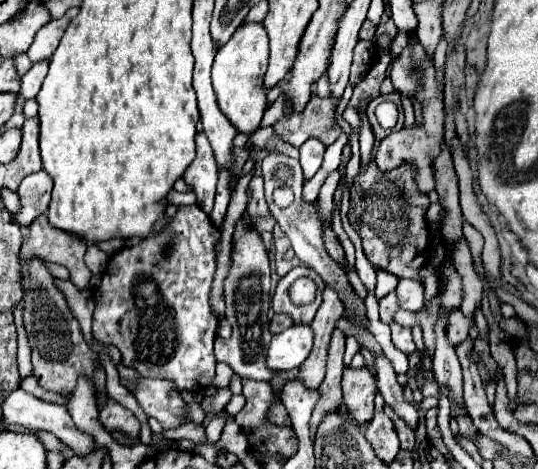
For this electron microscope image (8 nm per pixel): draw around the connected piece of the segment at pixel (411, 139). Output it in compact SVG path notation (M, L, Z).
M417 43L415 47L405 47L399 55L397 63L391 67L391 81L395 89L407 97L415 95L417 101L423 107L423 127L413 125L411 129L391 133L381 141L381 147L377 151L375 163L382 172L387 172L400 165L413 165L415 167L415 185L421 193L429 193L435 189L435 159L441 153L441 145L445 141L445 113L443 113L443 95L435 81L435 67L425 65L425 51Z

